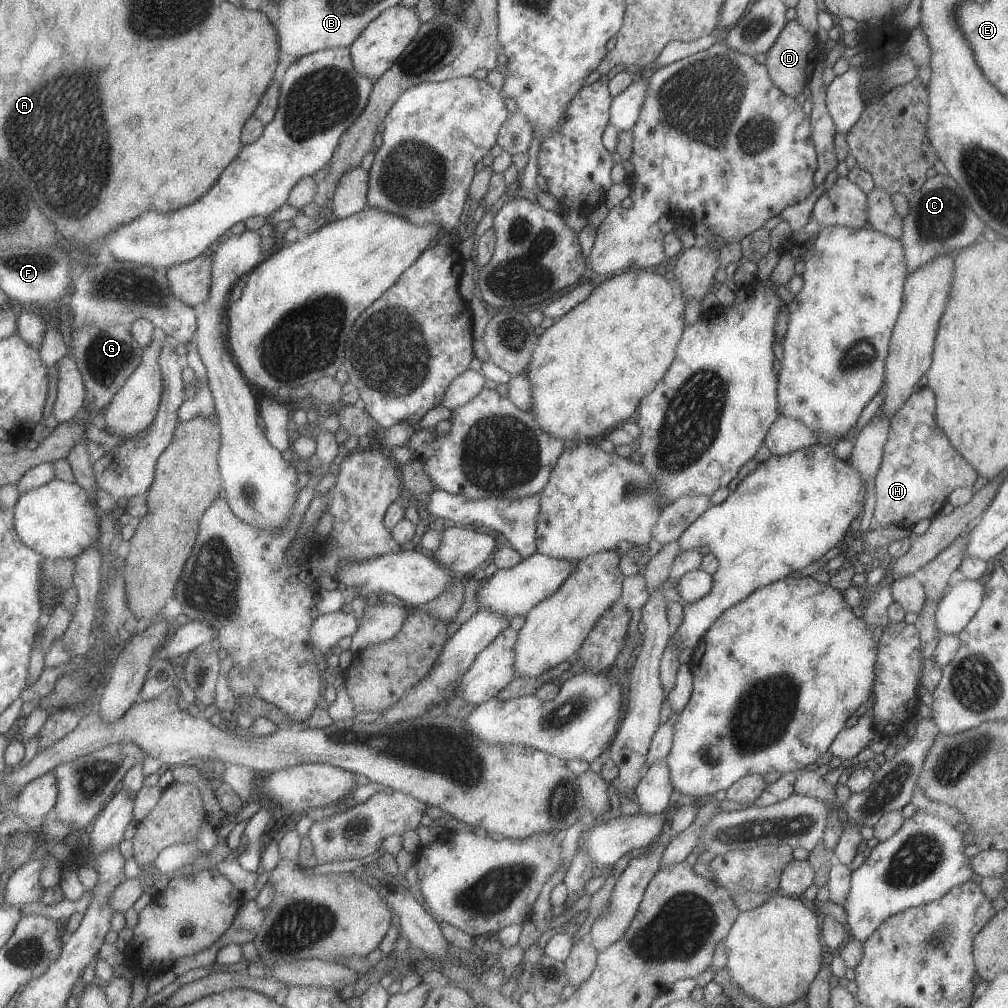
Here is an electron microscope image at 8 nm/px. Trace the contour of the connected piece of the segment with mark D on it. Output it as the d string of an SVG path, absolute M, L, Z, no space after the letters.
M797 19L786 23L781 35L766 53L765 65L772 82L776 83L784 94L795 99L800 92L803 92L804 86L809 83L810 74L815 69L817 60L822 58L822 54L817 48L817 38L815 35L806 32Z

